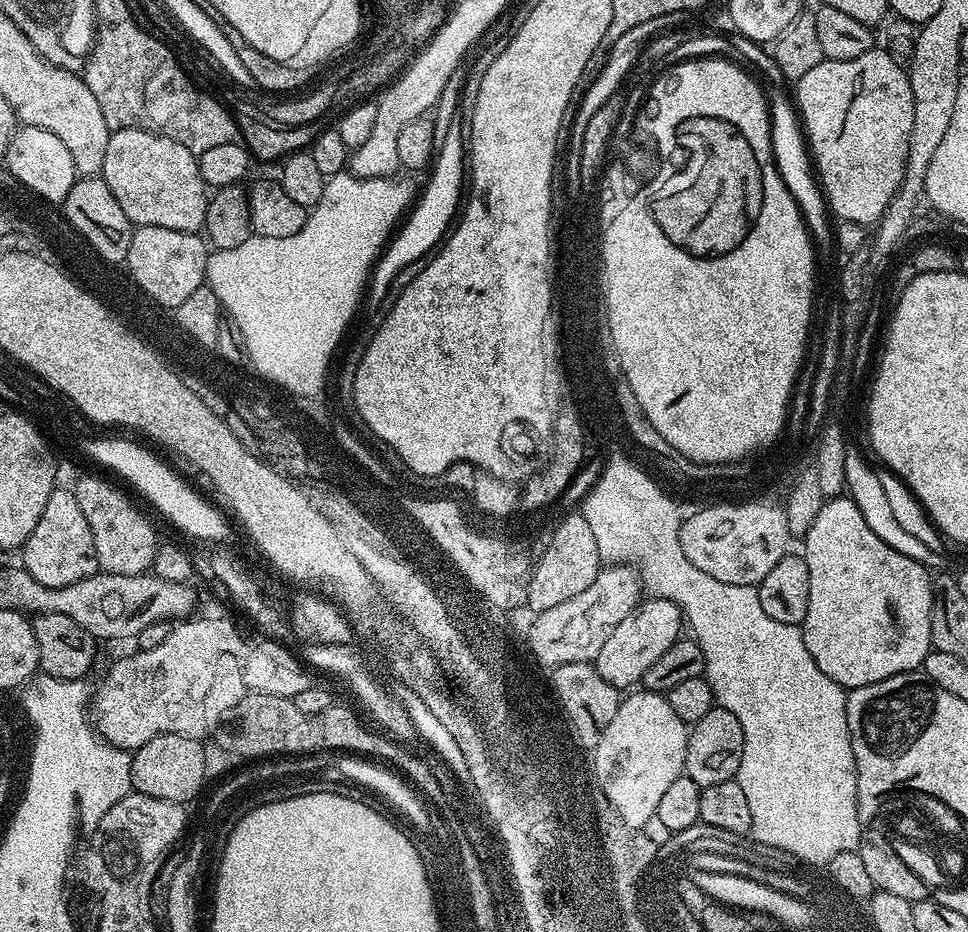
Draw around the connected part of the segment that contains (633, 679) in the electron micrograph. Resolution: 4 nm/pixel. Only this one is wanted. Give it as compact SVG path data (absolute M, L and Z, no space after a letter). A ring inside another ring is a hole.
M648 598L631 612L618 626L614 626L614 634L602 642L602 650L598 650L595 666L598 674L610 682L610 686L621 690L631 689L644 679L646 670L670 650L677 640L681 639L682 613L680 605L673 600ZM631 684L636 684L632 685ZM628 688L628 689L627 689Z

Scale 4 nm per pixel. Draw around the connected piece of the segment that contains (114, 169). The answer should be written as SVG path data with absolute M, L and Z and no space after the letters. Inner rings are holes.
M118 128L109 135L106 146L106 162L102 178L110 186L110 194L118 198L118 206L133 225L166 226L166 230L182 230L199 233L204 227L206 206L210 195L204 179L200 177L197 157L186 146L154 132L143 132L140 128Z

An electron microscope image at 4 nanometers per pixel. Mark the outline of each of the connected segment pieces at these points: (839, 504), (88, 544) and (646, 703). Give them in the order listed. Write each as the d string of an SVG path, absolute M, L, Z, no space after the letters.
M844 494L835 499L825 499L821 509L818 510L818 516L814 519L813 525L810 526L807 535L803 537L802 543L804 543L802 555L810 570L810 606L806 610L802 635L804 644L810 650L817 666L845 690L861 688L867 684L890 678L894 674L917 671L923 665L928 653L933 651L932 635L930 634L933 577L930 575L929 569L914 562L914 558L906 558L906 554L898 554L898 550L886 546L886 542L882 542L882 538L878 538L878 534L874 534L874 530L870 530L870 526L866 526L866 518L862 518L862 510L858 510L856 503Z
M56 487L52 491L50 502L46 502L46 510L42 510L42 518L38 518L38 526L34 526L24 544L22 555L22 568L42 586L70 586L74 582L82 582L82 578L90 578L98 571L100 563L94 550L92 531L71 487Z
M636 691L628 694L633 696L625 695L621 699L618 714L614 714L610 726L606 726L598 746L591 753L590 765L610 806L621 816L622 822L627 827L641 829L648 818L655 816L658 802L670 782L684 772L690 728L678 714L674 714L667 695Z

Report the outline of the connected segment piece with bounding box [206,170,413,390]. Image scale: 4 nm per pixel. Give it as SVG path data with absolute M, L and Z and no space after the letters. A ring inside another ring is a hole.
M345 170L325 183L322 198L298 234L290 238L252 236L242 246L234 246L234 250L216 250L209 255L207 283L240 319L240 328L248 335L248 348L254 349L256 364L264 367L264 372L278 372L278 380L285 380L288 388L320 388L320 384L312 382L302 356L334 356L332 344L338 343L347 330L360 291L365 291L382 249L413 203L411 182L400 179L362 178Z

